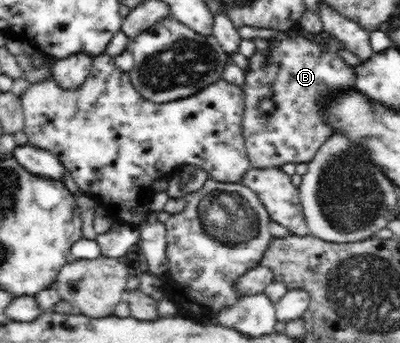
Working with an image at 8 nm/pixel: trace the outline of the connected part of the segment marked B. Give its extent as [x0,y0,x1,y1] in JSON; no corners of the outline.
[242,29,358,168]

